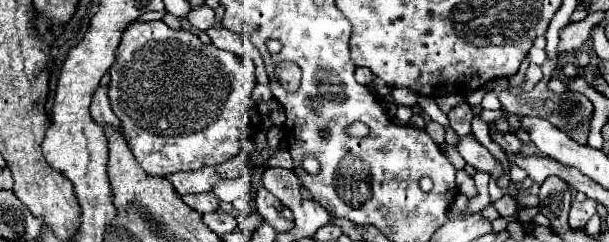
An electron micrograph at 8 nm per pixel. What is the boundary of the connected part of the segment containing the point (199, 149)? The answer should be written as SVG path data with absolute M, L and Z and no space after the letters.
M164 21L130 25L126 33L122 33L110 75L108 95L112 109L122 123L124 137L136 161L148 175L166 177L176 171L196 171L206 165L220 165L232 159L262 127L260 113L252 99L256 87L254 63L242 63L234 53L204 45L194 33L170 29Z

